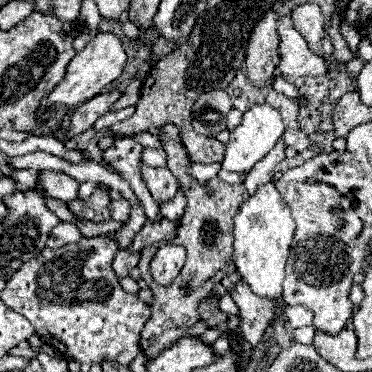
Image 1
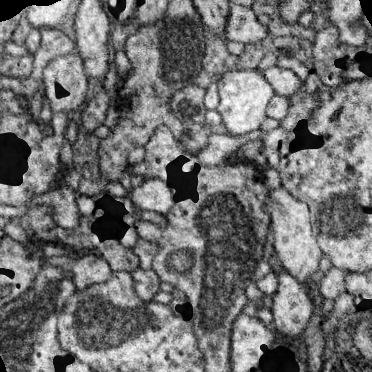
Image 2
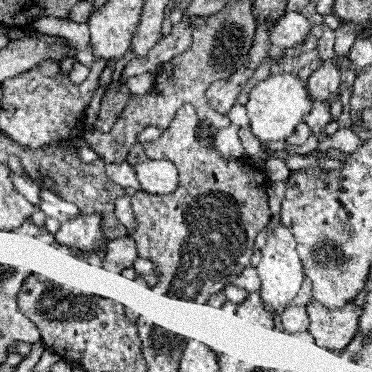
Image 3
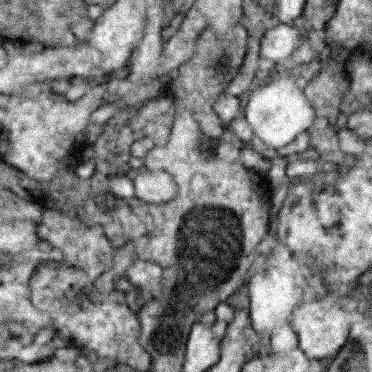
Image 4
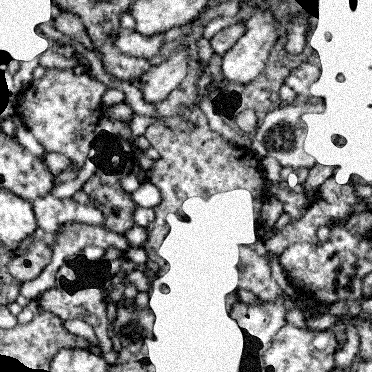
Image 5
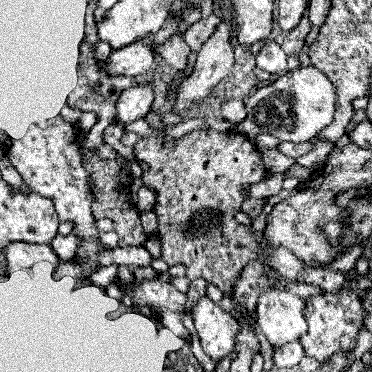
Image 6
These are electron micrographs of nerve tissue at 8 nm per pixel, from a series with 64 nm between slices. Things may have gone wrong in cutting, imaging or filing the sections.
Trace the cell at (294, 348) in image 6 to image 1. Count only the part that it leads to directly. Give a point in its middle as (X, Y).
(299, 317)

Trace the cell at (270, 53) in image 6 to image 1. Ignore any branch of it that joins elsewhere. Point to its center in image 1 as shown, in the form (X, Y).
(298, 61)

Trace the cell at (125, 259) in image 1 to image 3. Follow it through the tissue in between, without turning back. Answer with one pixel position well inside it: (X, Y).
(120, 254)

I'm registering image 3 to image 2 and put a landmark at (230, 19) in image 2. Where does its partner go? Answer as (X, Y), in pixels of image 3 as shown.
(285, 24)

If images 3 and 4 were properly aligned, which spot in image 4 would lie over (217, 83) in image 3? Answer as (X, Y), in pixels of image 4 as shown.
(215, 95)

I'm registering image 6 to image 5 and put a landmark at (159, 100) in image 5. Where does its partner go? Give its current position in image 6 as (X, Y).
(141, 112)

